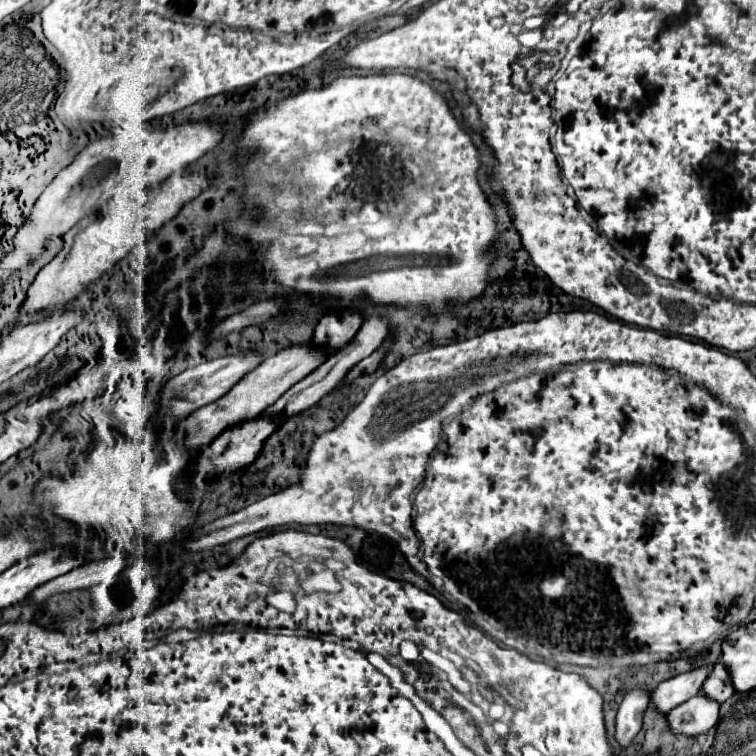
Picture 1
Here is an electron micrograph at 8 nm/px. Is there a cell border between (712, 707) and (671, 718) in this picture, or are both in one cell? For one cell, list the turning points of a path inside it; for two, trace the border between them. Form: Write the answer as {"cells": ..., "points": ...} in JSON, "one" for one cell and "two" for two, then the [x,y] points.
{"cells":"one","points":[[677,713]]}

